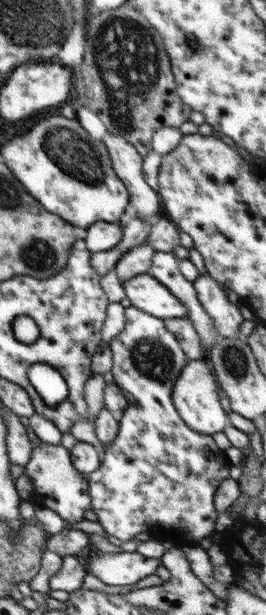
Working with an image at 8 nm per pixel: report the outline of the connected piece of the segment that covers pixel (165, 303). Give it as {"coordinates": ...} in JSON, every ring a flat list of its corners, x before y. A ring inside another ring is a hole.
{"coordinates":[[141,274,121,283,131,306,160,319,187,317,187,308,153,276]]}

